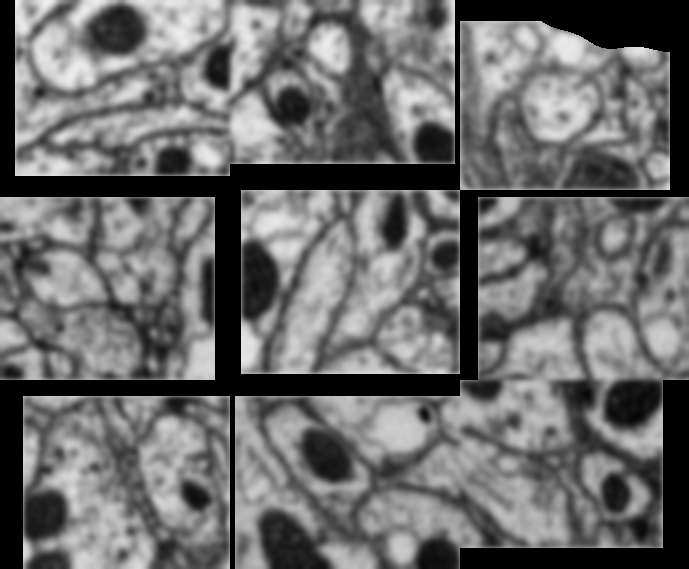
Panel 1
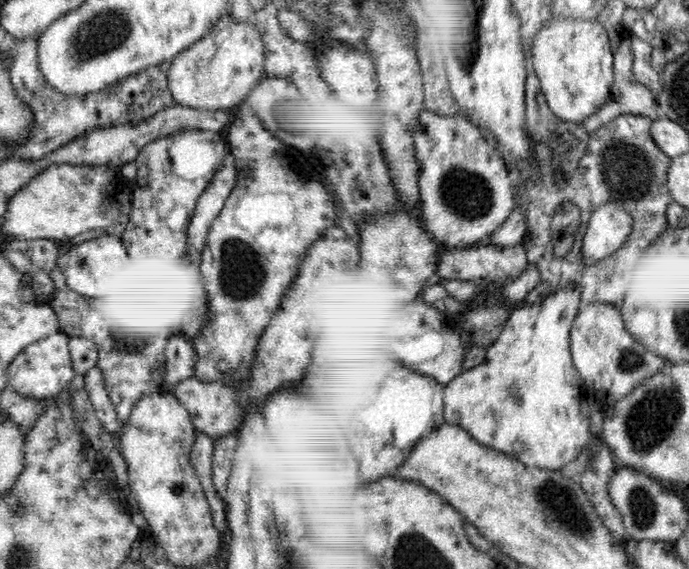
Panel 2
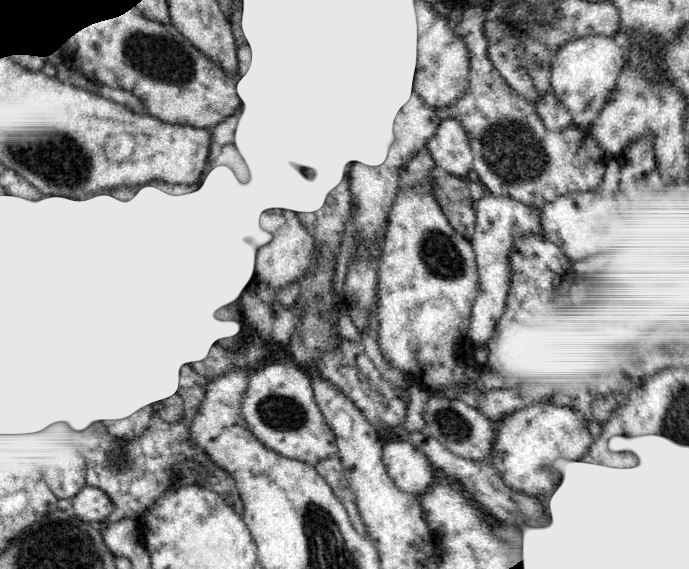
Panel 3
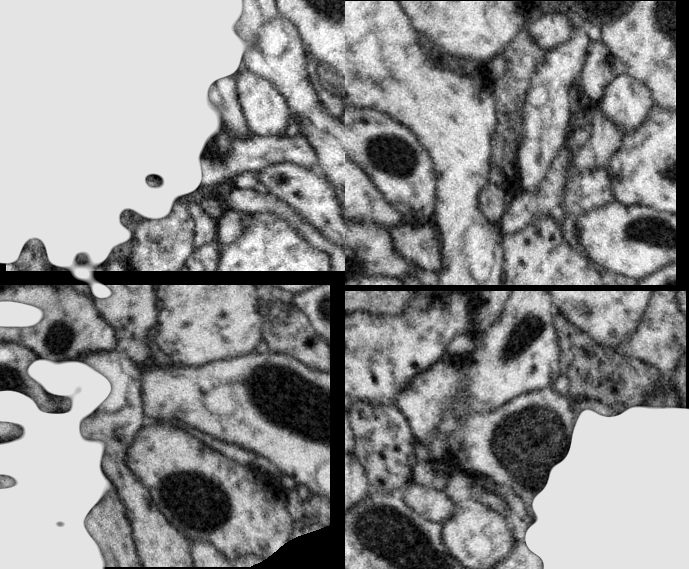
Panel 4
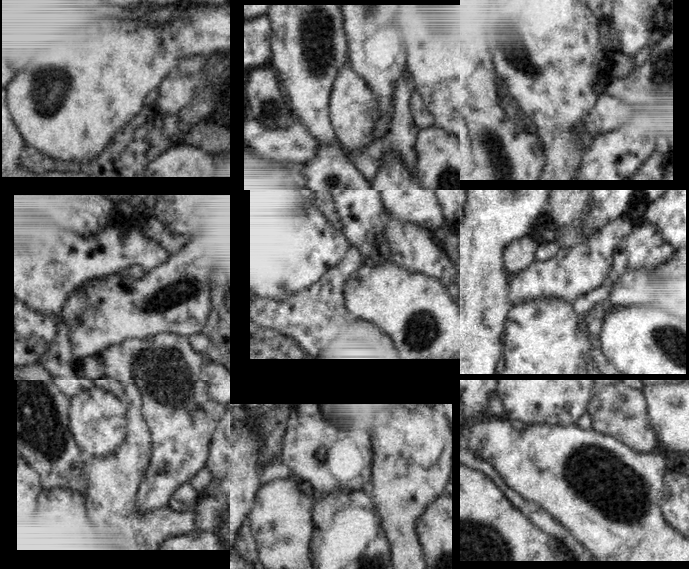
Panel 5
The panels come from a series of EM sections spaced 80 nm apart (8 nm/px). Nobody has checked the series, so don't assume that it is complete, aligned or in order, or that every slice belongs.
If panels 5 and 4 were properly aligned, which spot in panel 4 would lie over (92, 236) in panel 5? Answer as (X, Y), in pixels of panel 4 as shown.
(416, 322)

